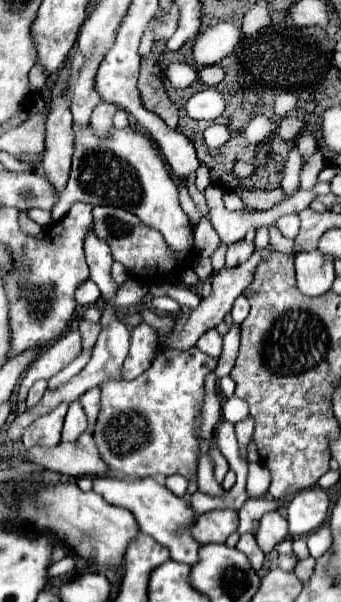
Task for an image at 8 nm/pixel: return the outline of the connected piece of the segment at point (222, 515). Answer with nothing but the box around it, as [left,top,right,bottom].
[192,509,238,543]

